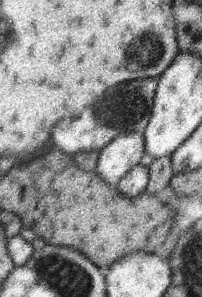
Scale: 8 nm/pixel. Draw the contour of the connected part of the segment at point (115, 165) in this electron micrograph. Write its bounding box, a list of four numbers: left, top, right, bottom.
[96,132,145,182]

